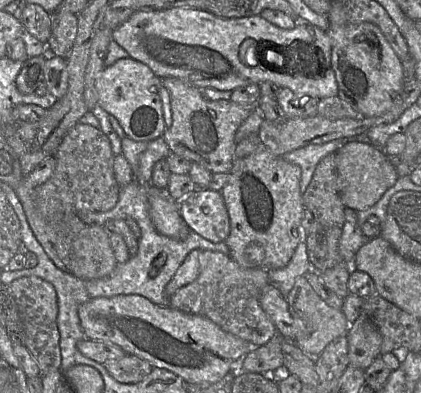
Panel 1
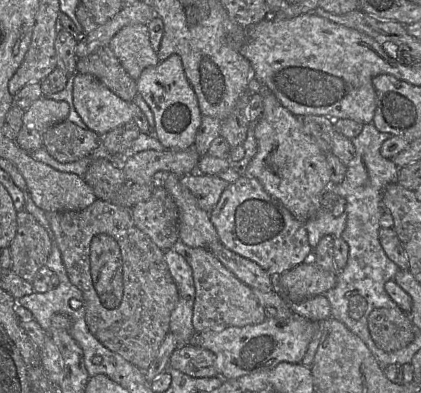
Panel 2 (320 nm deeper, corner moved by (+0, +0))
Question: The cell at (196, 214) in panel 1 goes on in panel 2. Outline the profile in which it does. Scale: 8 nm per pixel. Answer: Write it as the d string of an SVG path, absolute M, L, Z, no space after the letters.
M241 176L230 184L209 213L209 218L224 247L255 262L270 276L283 274L312 258L313 249L308 242L305 223L297 220L277 199L271 197L255 178Z

